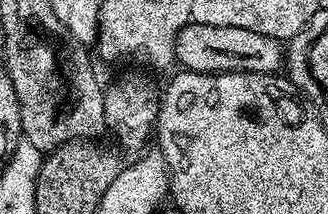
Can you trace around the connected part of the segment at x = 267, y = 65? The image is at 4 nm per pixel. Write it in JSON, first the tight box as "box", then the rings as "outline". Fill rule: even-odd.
{"box":[174,23,284,75],"outline":[[[191,23],[189,25],[185,25],[185,27],[180,30],[178,33],[178,38],[176,39],[174,55],[177,64],[181,66],[183,70],[192,73],[265,73],[267,75],[274,75],[277,74],[277,69],[281,70],[284,65],[283,42],[277,41],[274,37],[269,37],[268,35],[260,35],[260,31],[248,31],[244,27],[212,27],[211,25],[205,25],[204,23]]]}

